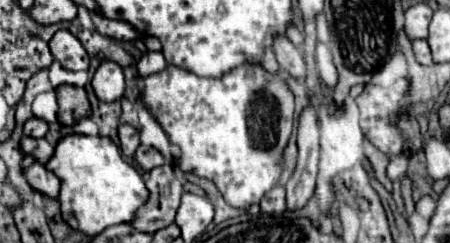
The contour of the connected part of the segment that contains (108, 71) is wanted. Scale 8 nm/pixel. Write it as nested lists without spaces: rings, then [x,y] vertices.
[[[104,61],[94,77],[92,77],[92,89],[98,99],[104,99],[110,103],[112,99],[120,99],[124,95],[124,73],[118,63]]]

